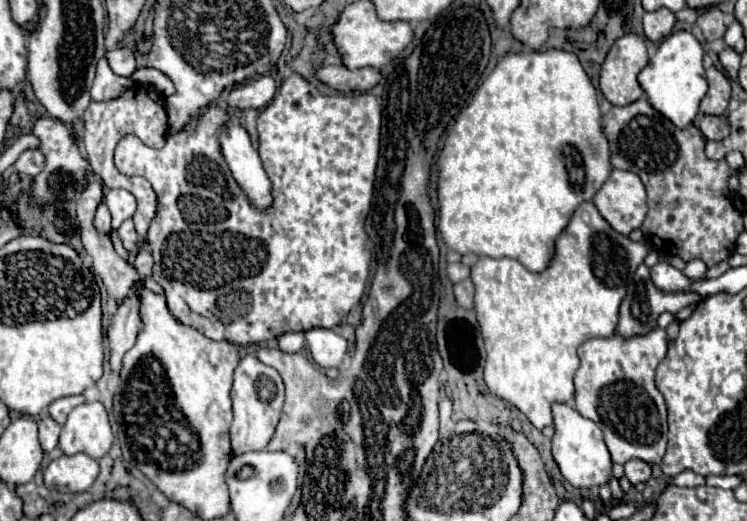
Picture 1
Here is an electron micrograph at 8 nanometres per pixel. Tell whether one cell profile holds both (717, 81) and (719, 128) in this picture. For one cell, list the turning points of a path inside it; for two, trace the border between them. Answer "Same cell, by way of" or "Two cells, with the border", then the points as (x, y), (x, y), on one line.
Two cells, with the border (701, 115), (722, 116), (727, 114)

